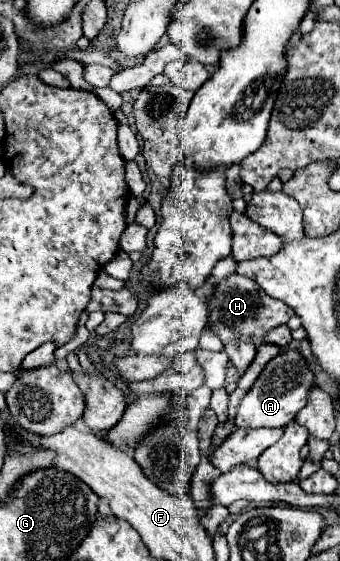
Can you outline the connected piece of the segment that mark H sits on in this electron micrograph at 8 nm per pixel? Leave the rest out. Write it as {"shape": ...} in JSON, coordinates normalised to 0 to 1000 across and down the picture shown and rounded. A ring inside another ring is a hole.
{"shape":[[[706,488],[671,492],[635,513],[629,535],[612,545],[618,545],[618,570],[629,574],[624,588],[647,599],[653,610],[718,602],[718,606],[741,606],[753,613],[771,613],[776,592],[788,592],[824,578],[841,578],[865,563],[865,553],[847,542],[794,531],[788,524],[776,524],[765,517],[765,510],[747,499],[706,492]]]}

